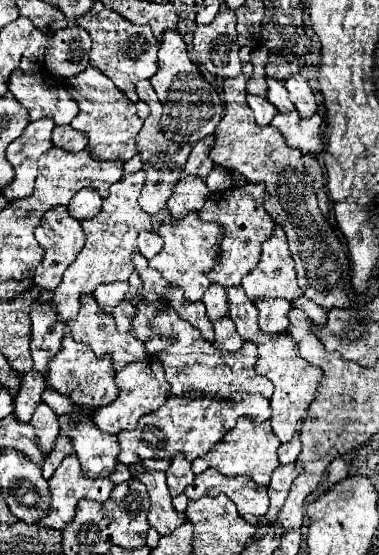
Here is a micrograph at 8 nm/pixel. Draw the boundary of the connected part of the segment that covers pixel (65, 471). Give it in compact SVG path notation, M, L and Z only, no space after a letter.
M75 454L65 456L61 466L55 470L55 474L49 480L51 498L53 498L51 508L55 514L49 512L49 516L43 518L41 526L61 530L75 516L75 506L81 498L95 500L95 502L103 504L109 500L113 486L115 484L109 478L83 476L79 458Z

